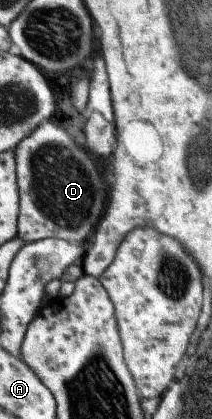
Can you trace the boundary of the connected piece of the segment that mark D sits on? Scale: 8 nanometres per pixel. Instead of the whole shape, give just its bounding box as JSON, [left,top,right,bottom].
[16,121,107,244]

